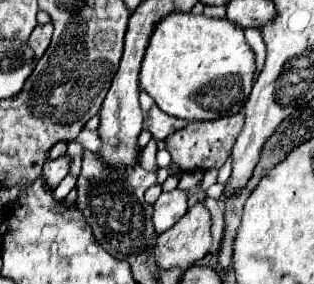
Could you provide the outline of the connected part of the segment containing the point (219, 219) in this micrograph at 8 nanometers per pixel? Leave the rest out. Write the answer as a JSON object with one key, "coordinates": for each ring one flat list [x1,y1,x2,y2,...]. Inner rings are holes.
{"coordinates":[[206,197,204,204,212,215,213,242,209,252,217,256,224,233,224,208,216,199]]}

